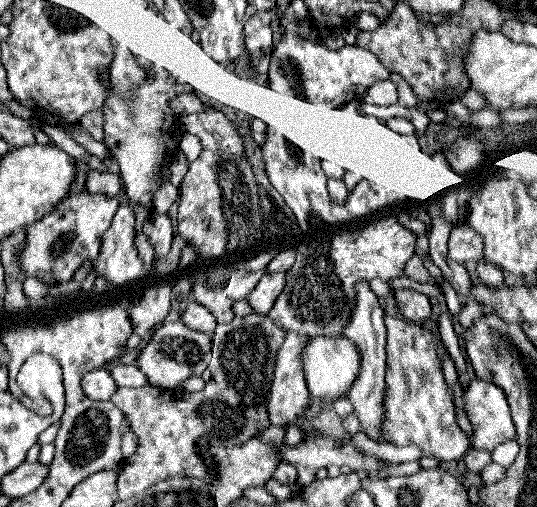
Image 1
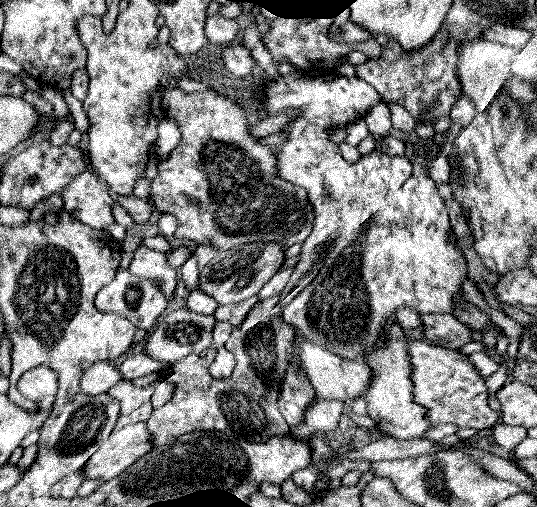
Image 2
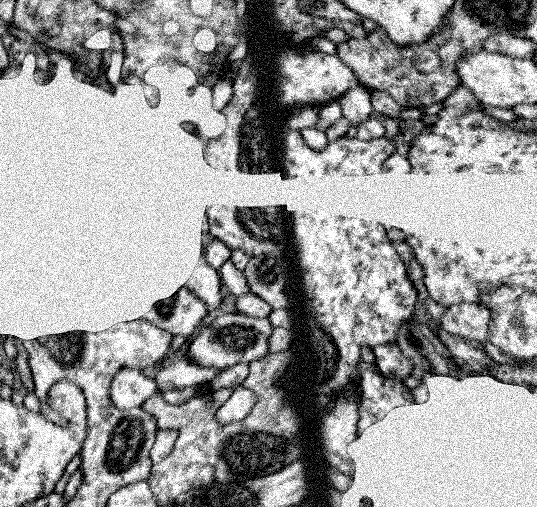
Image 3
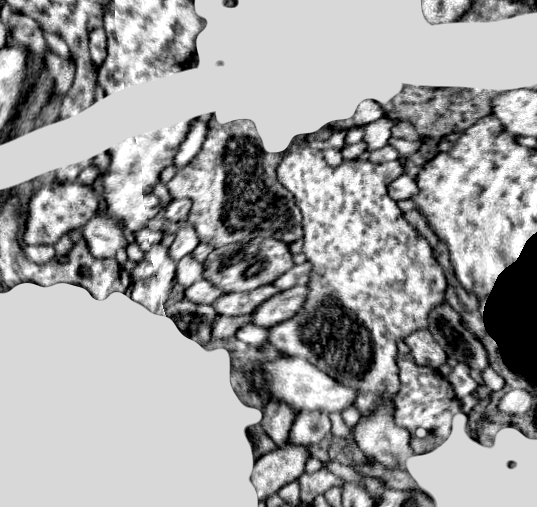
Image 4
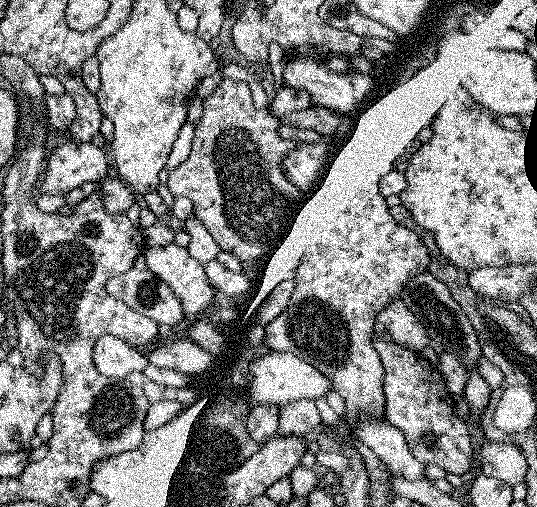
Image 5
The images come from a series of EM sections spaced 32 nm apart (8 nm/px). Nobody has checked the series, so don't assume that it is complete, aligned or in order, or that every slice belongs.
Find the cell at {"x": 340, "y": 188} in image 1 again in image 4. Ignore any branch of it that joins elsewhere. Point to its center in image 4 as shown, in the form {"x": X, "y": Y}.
{"x": 333, "y": 157}

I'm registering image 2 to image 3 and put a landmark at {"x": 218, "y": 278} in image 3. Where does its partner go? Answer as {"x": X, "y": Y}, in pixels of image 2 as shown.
{"x": 177, "y": 278}

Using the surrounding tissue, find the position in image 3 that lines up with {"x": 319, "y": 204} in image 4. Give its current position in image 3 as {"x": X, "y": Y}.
{"x": 304, "y": 221}

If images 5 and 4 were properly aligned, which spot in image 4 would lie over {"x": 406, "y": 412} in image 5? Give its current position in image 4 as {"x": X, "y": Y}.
{"x": 412, "y": 415}

